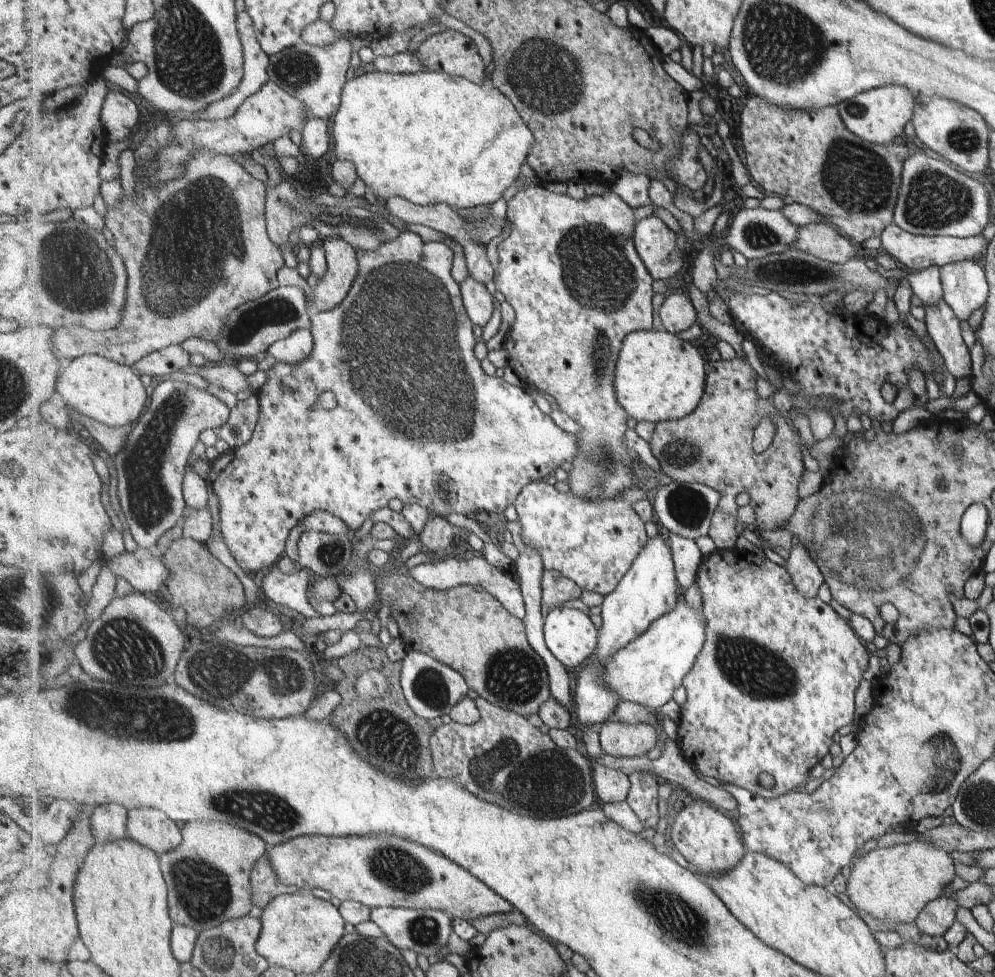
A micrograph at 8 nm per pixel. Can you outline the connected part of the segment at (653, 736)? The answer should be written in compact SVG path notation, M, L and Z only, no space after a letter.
M604 723L600 732L602 749L619 758L643 756L659 742L659 734L653 726L651 723Z

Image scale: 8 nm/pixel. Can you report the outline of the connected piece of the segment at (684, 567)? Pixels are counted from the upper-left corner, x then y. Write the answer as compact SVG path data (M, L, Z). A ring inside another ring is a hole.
M671 533L669 544L672 548L674 560L676 561L676 575L681 591L691 588L698 579L698 572L701 568L705 555L701 554L701 548L693 539Z

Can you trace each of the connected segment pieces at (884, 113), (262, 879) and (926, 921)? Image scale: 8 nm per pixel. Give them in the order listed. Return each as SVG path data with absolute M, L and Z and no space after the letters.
M899 85L872 88L838 104L840 115L847 128L873 144L887 144L887 142L893 142L893 138L899 138L905 124L912 119L913 107L913 98L909 89Z
M269 852L257 861L253 869L253 904L264 909L274 898L281 895L293 895L299 891L297 887L284 885L273 870Z
M939 897L928 903L916 916L913 926L919 933L927 936L943 936L945 931L956 922L959 909L954 900L949 897Z

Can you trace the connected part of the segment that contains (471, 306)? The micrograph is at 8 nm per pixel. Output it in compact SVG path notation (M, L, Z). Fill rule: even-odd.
M470 273L460 285L464 305L471 320L483 328L495 312L495 300L488 285L475 280Z

